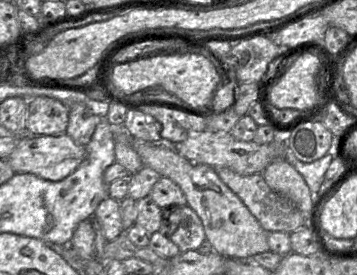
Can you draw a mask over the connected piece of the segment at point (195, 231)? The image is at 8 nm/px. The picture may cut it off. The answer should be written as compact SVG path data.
M188 205L162 209L160 233L175 243L180 252L197 250L206 239L204 227Z

